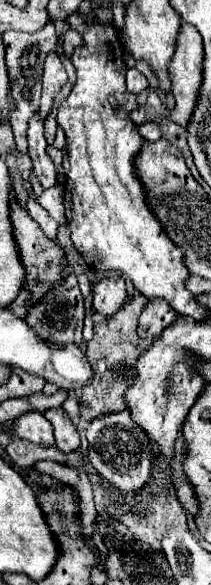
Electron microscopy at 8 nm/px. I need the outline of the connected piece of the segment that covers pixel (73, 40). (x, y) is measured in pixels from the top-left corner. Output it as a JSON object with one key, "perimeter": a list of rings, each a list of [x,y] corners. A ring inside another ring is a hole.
{"perimeter":[[[69,29],[64,35],[63,47],[65,50],[65,57],[70,60],[74,48],[83,42],[82,36],[74,29]]]}

